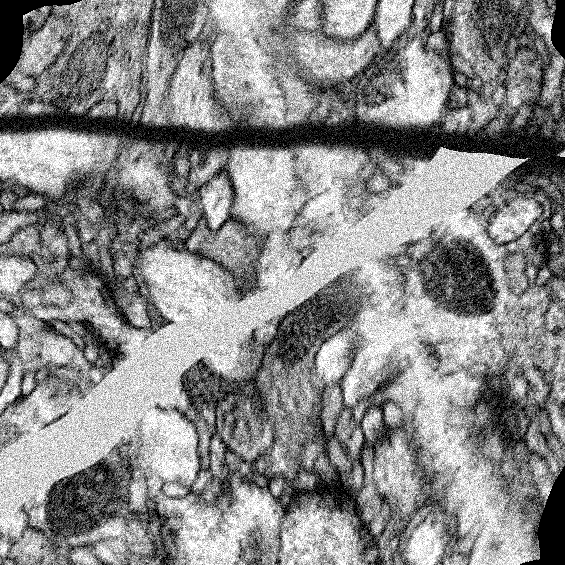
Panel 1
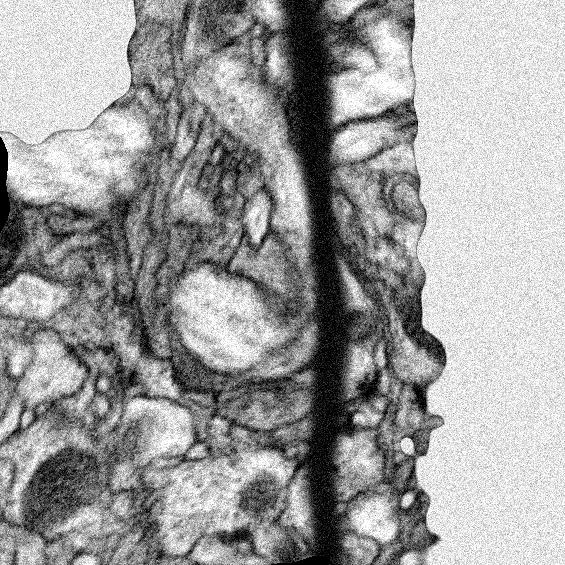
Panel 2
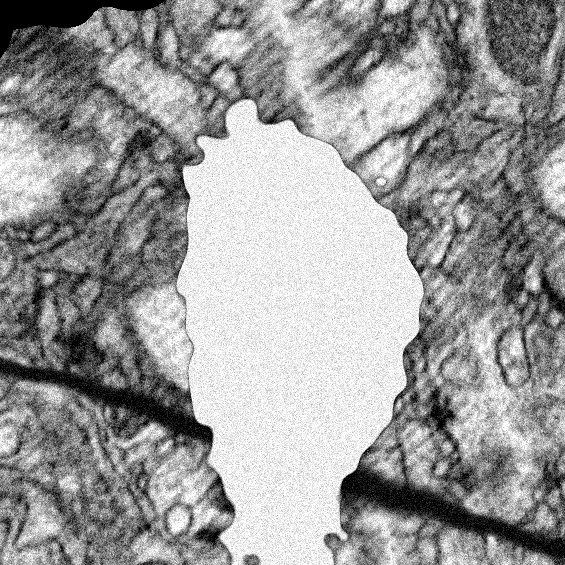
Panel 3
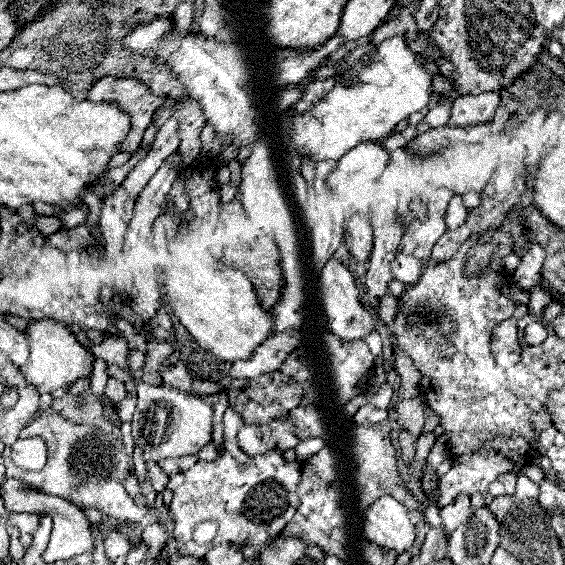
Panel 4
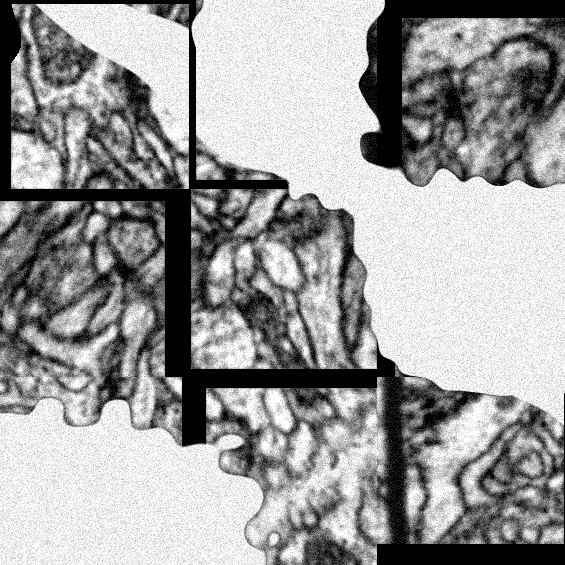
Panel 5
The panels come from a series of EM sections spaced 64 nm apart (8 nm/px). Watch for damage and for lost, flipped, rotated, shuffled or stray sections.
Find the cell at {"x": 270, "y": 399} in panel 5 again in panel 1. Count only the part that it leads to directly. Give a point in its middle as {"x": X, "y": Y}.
{"x": 334, "y": 359}

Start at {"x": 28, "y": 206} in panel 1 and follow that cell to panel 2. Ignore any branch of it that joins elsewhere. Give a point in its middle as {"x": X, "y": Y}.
{"x": 85, "y": 223}

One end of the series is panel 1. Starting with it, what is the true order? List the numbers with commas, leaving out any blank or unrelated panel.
1, 2, 4, 3, 5

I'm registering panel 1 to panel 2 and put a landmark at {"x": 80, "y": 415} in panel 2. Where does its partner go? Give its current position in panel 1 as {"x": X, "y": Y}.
{"x": 75, "y": 383}

